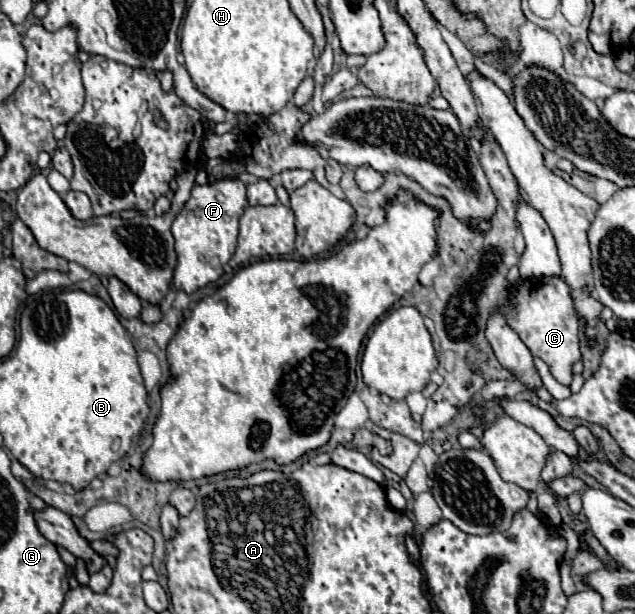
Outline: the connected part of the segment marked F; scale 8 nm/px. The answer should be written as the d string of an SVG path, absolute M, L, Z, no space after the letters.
M218 179L214 183L194 185L190 199L172 223L178 253L178 265L174 271L176 289L194 293L224 273L224 265L236 249L238 219L246 207L246 185L240 179Z

